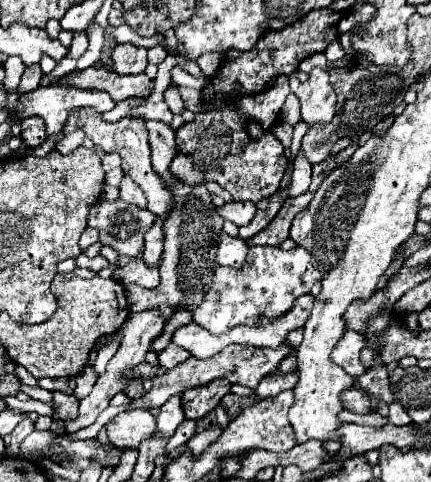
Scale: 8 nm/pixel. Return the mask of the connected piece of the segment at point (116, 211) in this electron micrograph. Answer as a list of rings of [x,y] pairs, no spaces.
[[[100,200],[92,206],[92,212],[88,214],[88,226],[96,228],[100,232],[100,242],[114,248],[124,258],[136,258],[144,252],[144,234],[154,224],[156,216],[142,208],[132,208],[132,204],[124,204],[124,200],[118,202],[106,202]]]

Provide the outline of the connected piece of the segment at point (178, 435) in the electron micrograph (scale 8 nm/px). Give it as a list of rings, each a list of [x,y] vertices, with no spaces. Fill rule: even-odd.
[[[185,420],[180,426],[178,426],[175,434],[169,439],[166,445],[166,454],[173,449],[179,447],[182,444],[188,442],[188,440],[196,434],[197,421],[196,420]]]

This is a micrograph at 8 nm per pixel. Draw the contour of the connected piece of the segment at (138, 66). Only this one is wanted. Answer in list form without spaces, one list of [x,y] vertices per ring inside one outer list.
[[[118,44],[112,50],[112,62],[118,74],[140,74],[148,66],[146,48],[134,44]]]

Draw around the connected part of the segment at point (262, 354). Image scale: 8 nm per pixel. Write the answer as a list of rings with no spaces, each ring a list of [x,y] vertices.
[[[282,344],[280,348],[266,348],[266,350],[260,350],[260,348],[240,348],[240,346],[228,346],[224,348],[222,352],[218,352],[216,356],[212,358],[188,358],[186,362],[178,364],[176,368],[170,368],[166,370],[162,376],[156,376],[152,378],[152,390],[144,392],[140,398],[132,400],[130,402],[130,410],[136,410],[136,408],[142,408],[142,410],[150,410],[150,408],[160,408],[168,396],[174,396],[174,394],[182,394],[184,390],[188,388],[196,388],[196,386],[204,386],[216,378],[226,378],[230,384],[242,384],[242,386],[250,386],[250,388],[256,388],[256,384],[268,376],[268,372],[272,372],[272,368],[276,368],[276,364],[292,354],[294,350],[288,346],[288,344]]]

